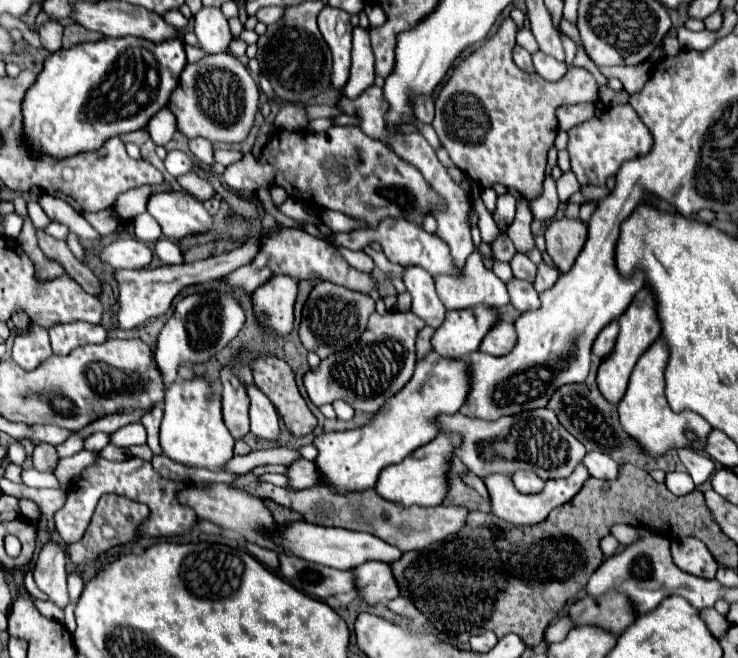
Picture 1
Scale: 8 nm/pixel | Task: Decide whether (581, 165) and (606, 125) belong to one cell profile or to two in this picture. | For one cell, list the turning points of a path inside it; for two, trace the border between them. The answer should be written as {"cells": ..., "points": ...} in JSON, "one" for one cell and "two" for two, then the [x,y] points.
{"cells":"one","points":[[580,149],[600,143]]}

